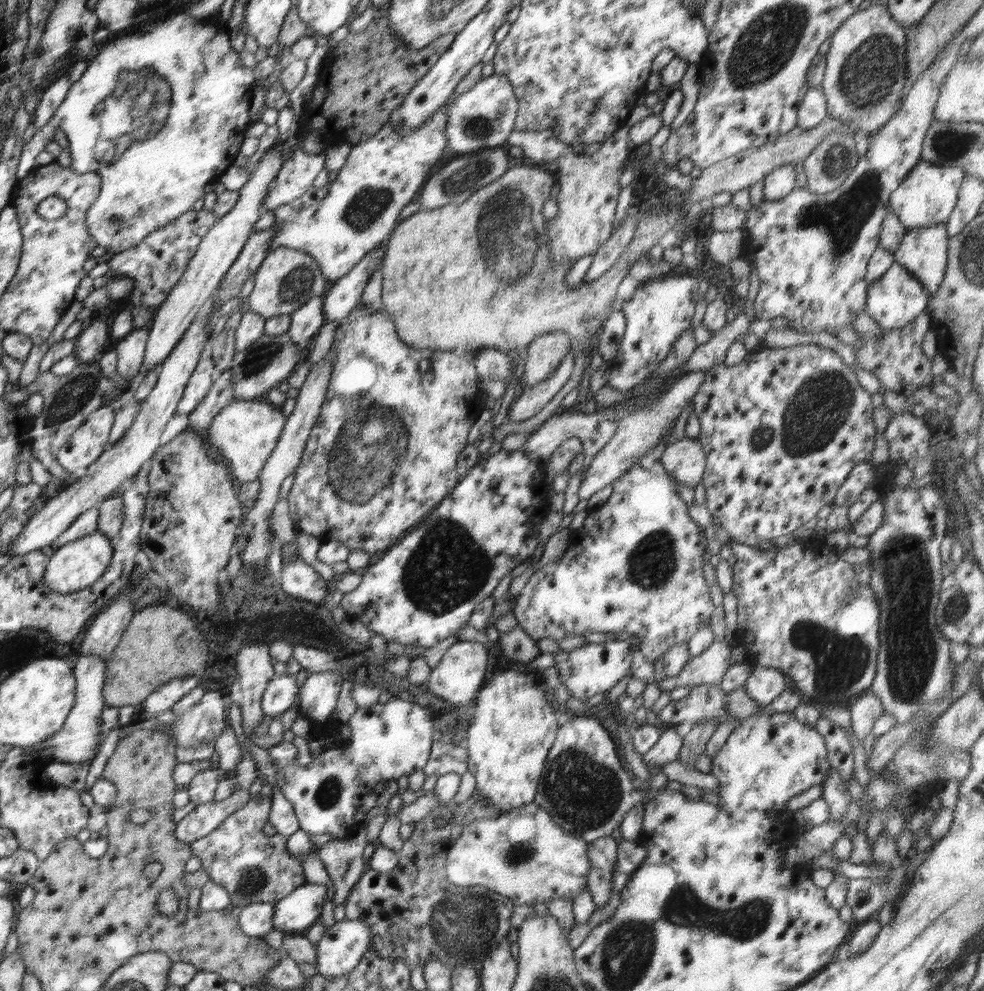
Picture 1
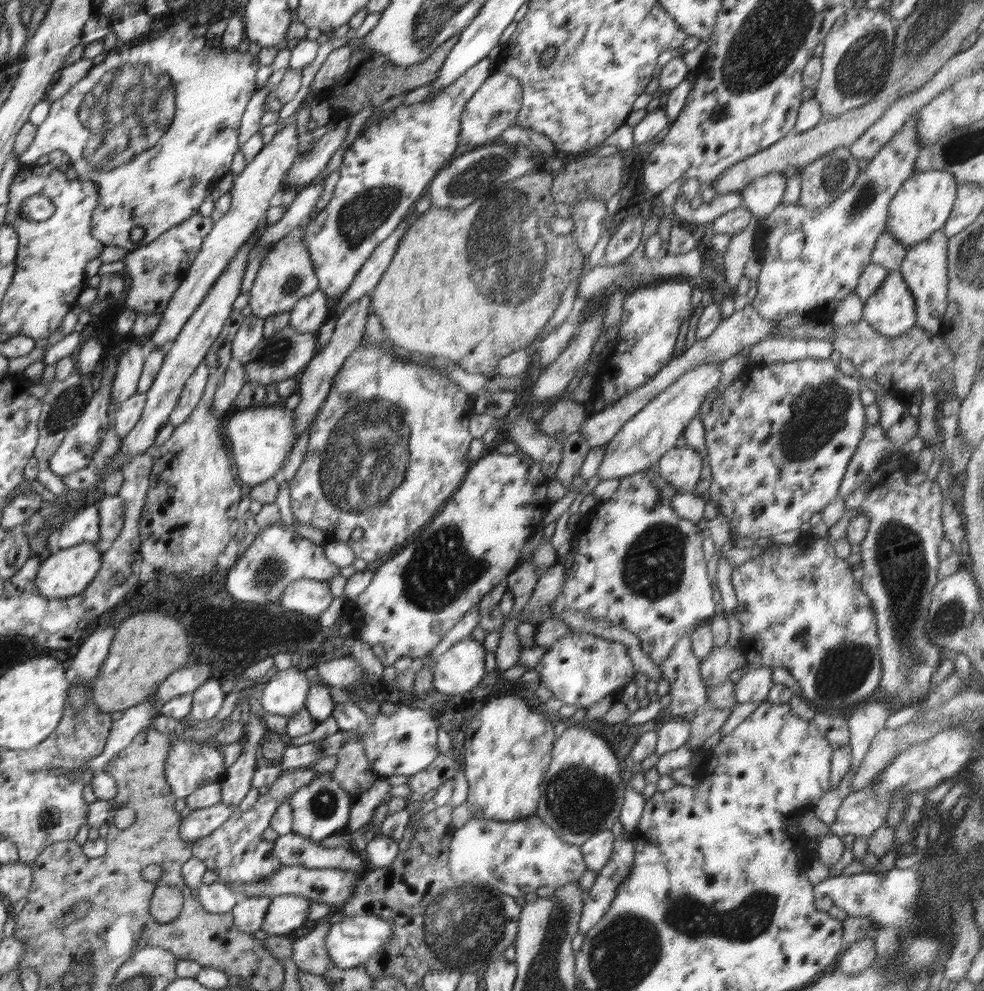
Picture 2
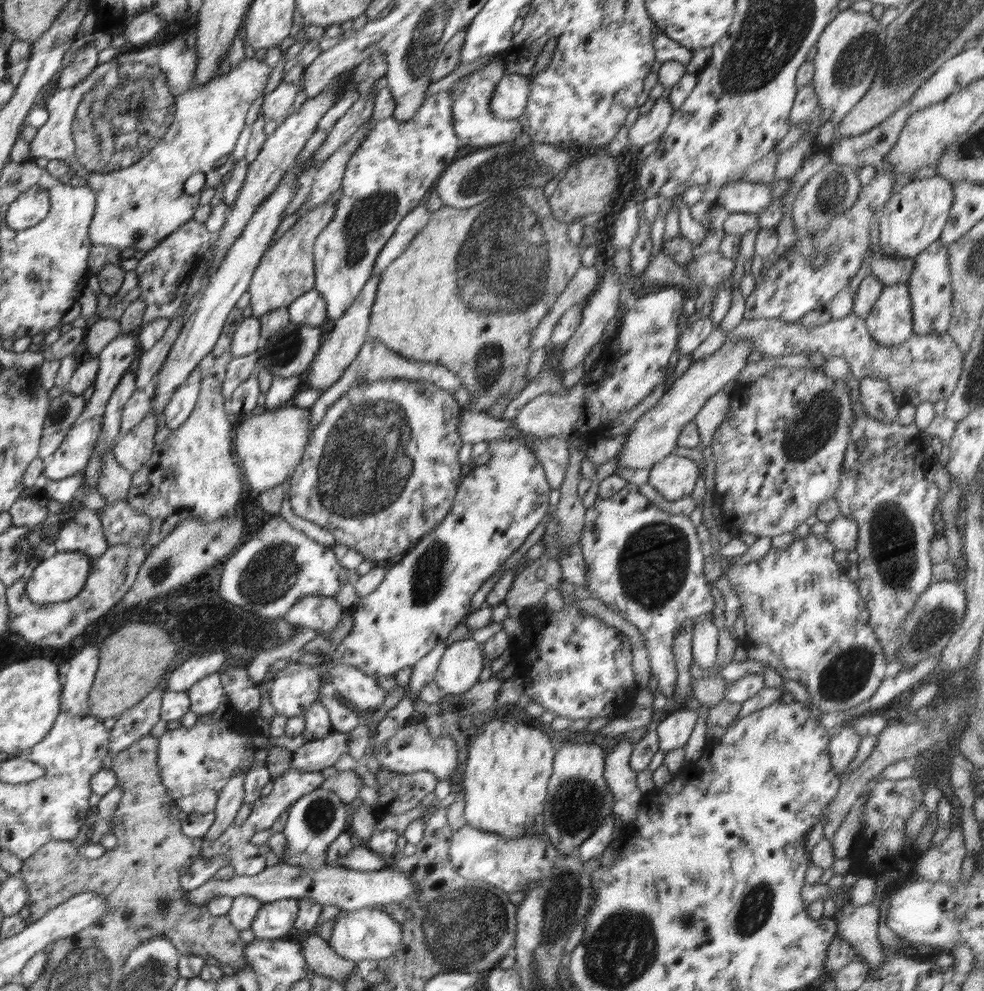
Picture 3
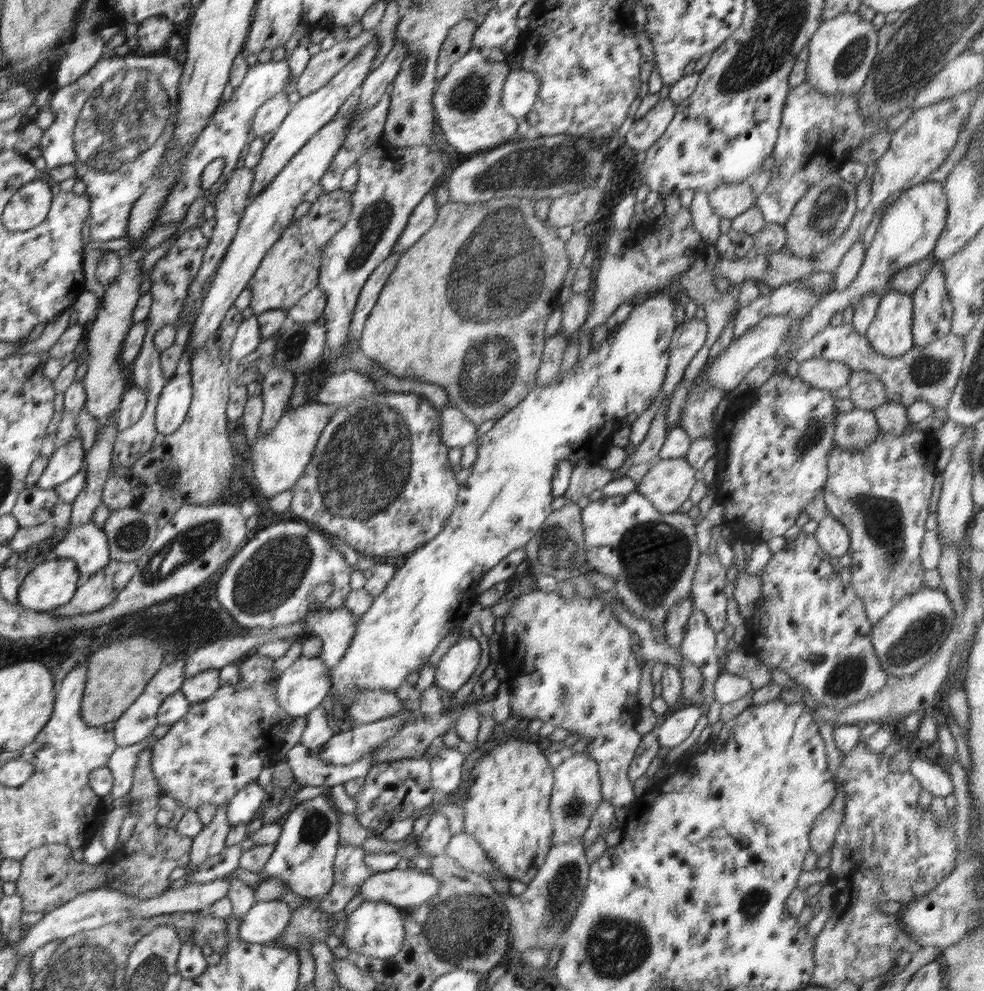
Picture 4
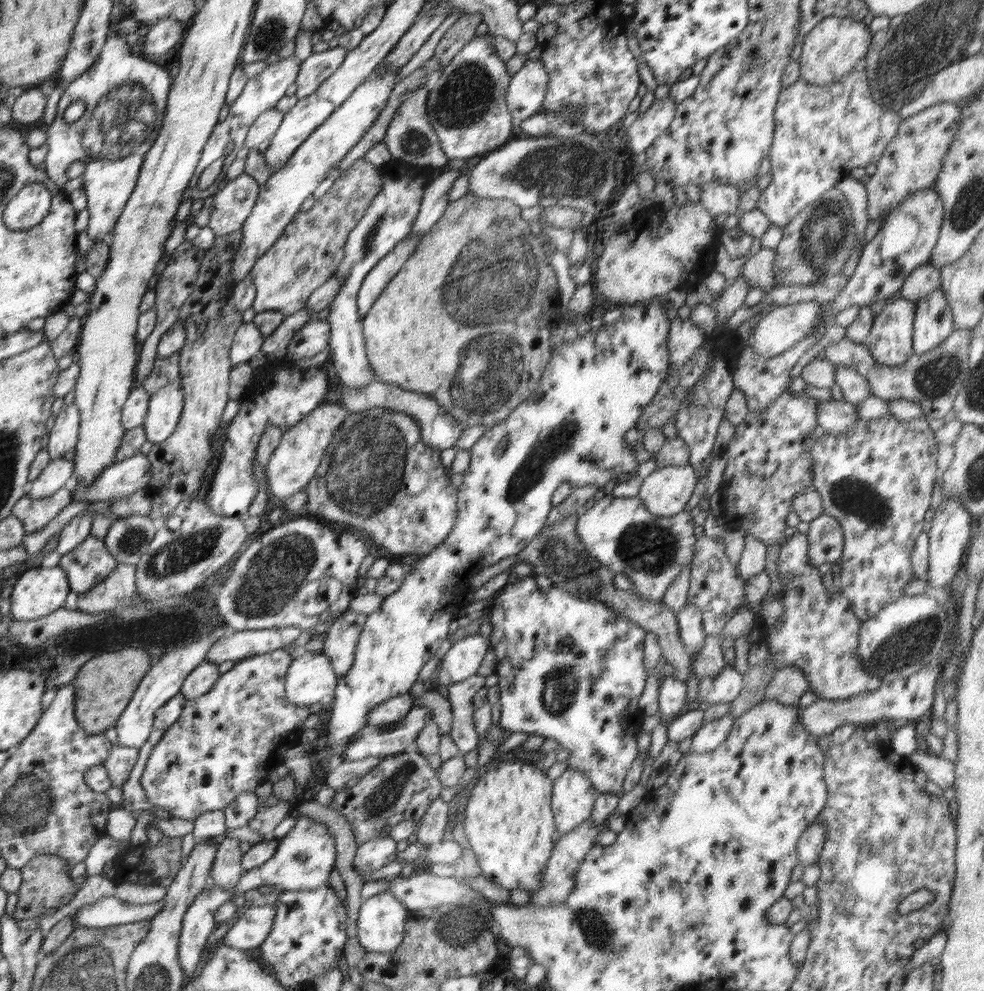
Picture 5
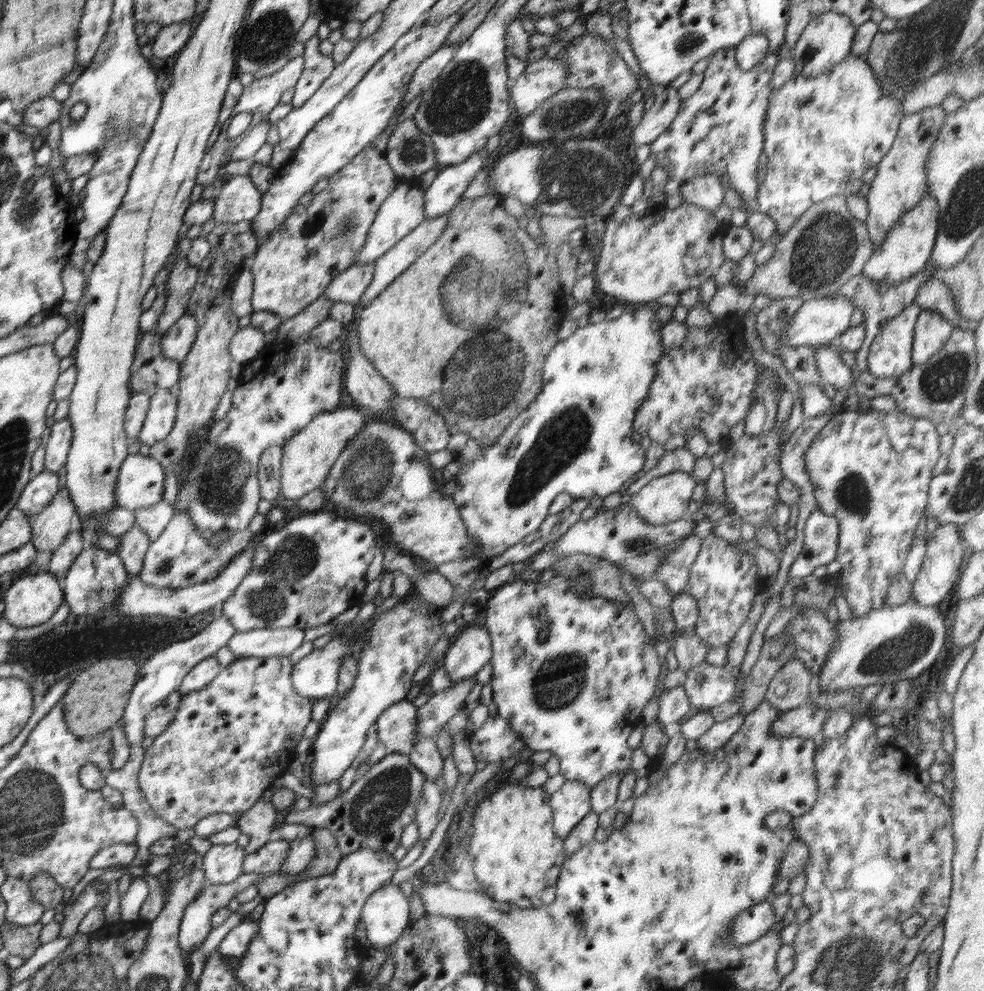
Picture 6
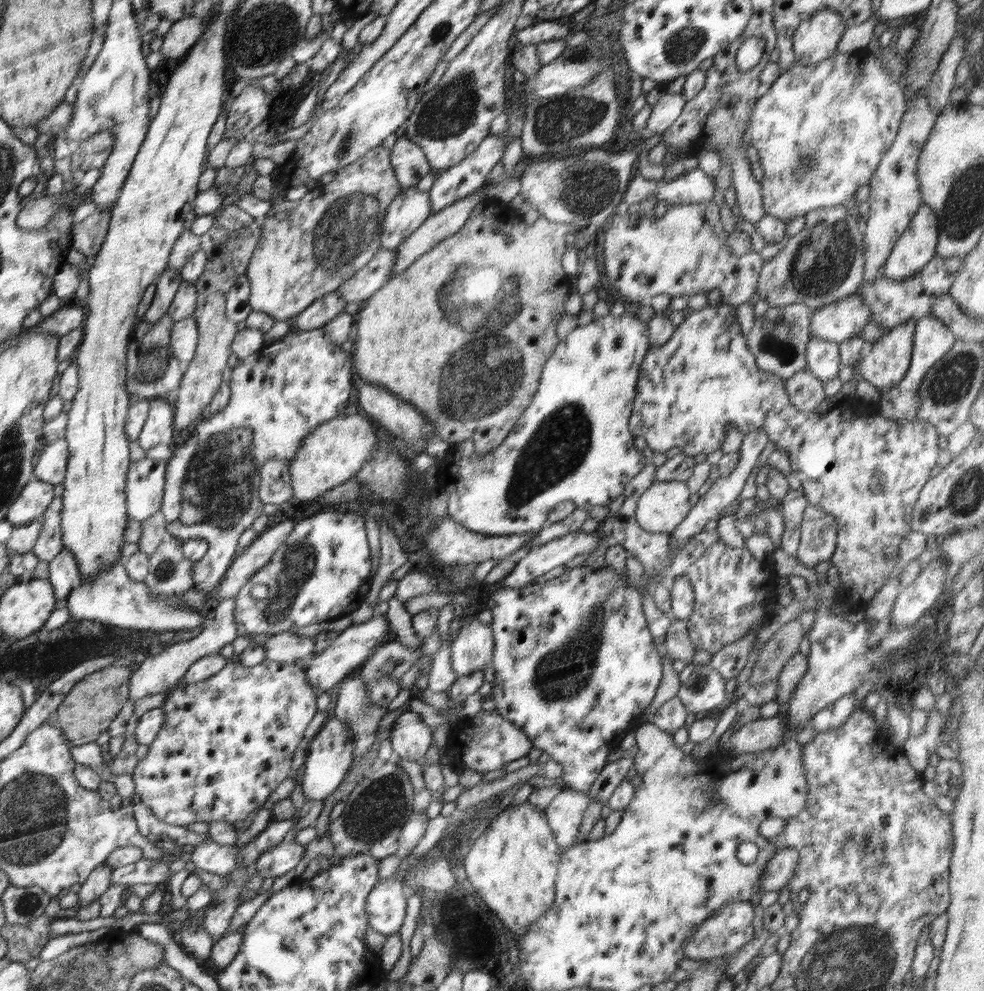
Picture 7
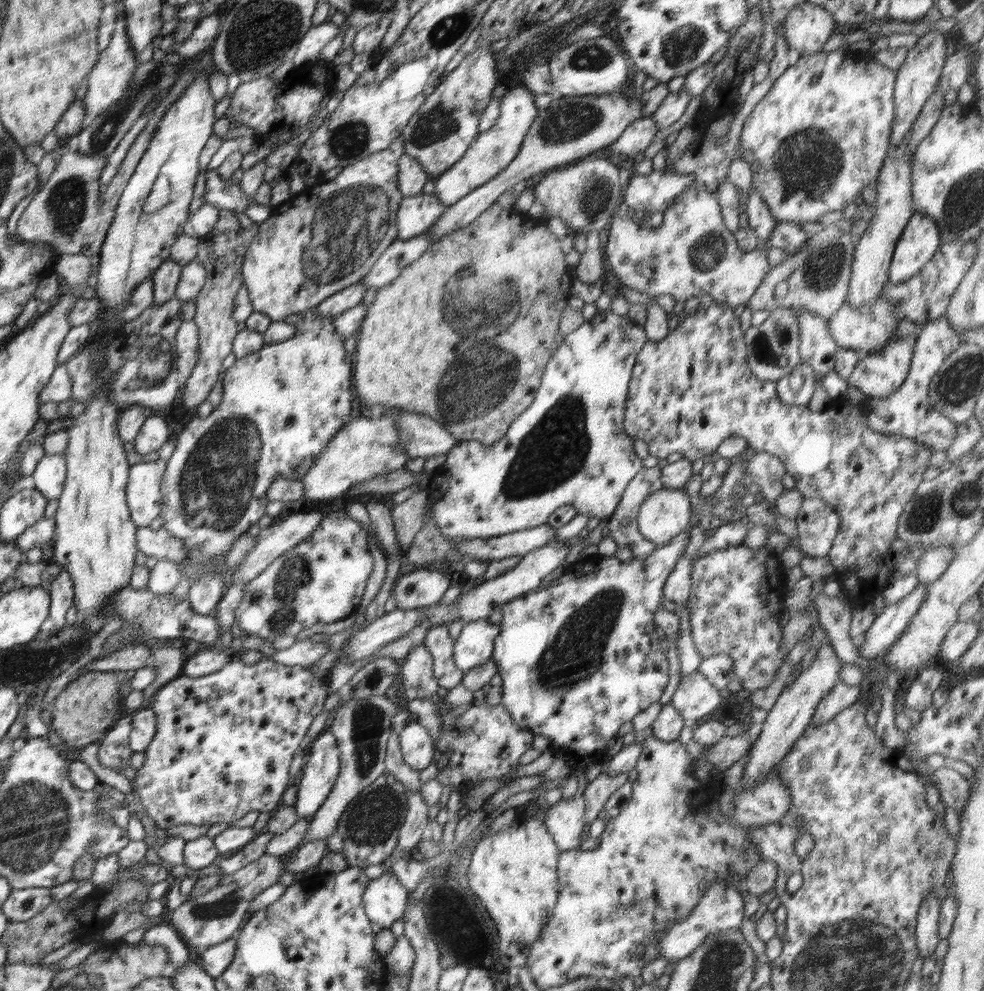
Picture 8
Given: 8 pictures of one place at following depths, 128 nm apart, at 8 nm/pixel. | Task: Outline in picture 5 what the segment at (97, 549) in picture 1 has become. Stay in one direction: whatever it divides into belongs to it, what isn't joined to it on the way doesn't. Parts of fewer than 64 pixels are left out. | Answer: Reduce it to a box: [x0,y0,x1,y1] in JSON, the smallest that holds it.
[10,566,71,620]

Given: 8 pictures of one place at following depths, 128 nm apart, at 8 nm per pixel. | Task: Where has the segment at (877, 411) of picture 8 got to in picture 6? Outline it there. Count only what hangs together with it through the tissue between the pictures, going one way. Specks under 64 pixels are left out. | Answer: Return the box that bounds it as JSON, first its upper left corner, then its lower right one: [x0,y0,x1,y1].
[913,311,953,364]

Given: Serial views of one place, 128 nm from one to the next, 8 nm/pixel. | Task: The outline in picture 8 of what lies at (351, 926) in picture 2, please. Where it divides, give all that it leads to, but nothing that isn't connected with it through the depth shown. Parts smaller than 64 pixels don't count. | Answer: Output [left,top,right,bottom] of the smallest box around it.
[361,872,409,929]

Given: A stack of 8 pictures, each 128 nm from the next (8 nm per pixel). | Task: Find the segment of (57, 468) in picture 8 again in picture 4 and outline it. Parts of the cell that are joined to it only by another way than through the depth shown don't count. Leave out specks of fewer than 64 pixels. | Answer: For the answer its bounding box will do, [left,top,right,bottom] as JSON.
[56,380,86,446]

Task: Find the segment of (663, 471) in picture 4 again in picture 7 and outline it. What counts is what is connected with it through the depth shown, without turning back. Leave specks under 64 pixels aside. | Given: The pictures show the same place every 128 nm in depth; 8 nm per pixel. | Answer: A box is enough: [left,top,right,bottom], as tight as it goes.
[635,481,693,536]

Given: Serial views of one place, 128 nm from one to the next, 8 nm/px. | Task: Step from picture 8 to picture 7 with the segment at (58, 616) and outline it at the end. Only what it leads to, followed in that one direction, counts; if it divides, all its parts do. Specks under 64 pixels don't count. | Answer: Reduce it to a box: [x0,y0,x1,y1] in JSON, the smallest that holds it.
[48,549,82,606]

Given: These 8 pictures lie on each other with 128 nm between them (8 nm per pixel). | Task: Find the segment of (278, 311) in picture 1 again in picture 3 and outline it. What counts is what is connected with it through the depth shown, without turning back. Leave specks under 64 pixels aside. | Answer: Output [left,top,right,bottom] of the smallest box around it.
[247,202,336,318]

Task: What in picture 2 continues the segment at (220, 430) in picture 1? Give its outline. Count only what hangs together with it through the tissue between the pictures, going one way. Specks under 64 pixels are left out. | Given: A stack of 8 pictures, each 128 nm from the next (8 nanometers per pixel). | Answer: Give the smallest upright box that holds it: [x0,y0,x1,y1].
[226,405,295,487]

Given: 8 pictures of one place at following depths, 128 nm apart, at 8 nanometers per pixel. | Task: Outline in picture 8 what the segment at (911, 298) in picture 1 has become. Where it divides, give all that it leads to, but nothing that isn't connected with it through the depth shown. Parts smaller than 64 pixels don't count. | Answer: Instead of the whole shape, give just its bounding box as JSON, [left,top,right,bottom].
[847,338,915,400]

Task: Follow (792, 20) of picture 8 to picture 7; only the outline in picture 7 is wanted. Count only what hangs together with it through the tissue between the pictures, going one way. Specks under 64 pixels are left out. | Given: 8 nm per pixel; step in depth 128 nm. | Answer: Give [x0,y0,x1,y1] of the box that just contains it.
[792,9,846,66]

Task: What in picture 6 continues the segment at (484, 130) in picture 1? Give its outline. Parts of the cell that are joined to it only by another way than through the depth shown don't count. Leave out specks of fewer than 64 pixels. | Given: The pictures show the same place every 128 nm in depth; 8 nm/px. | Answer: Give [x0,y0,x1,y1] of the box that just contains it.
[509,57,568,119]

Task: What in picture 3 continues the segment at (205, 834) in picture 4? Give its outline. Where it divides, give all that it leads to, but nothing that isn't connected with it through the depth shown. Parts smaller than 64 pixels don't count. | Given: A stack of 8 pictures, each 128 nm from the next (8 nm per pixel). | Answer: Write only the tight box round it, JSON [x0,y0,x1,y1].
[202,768,245,841]

